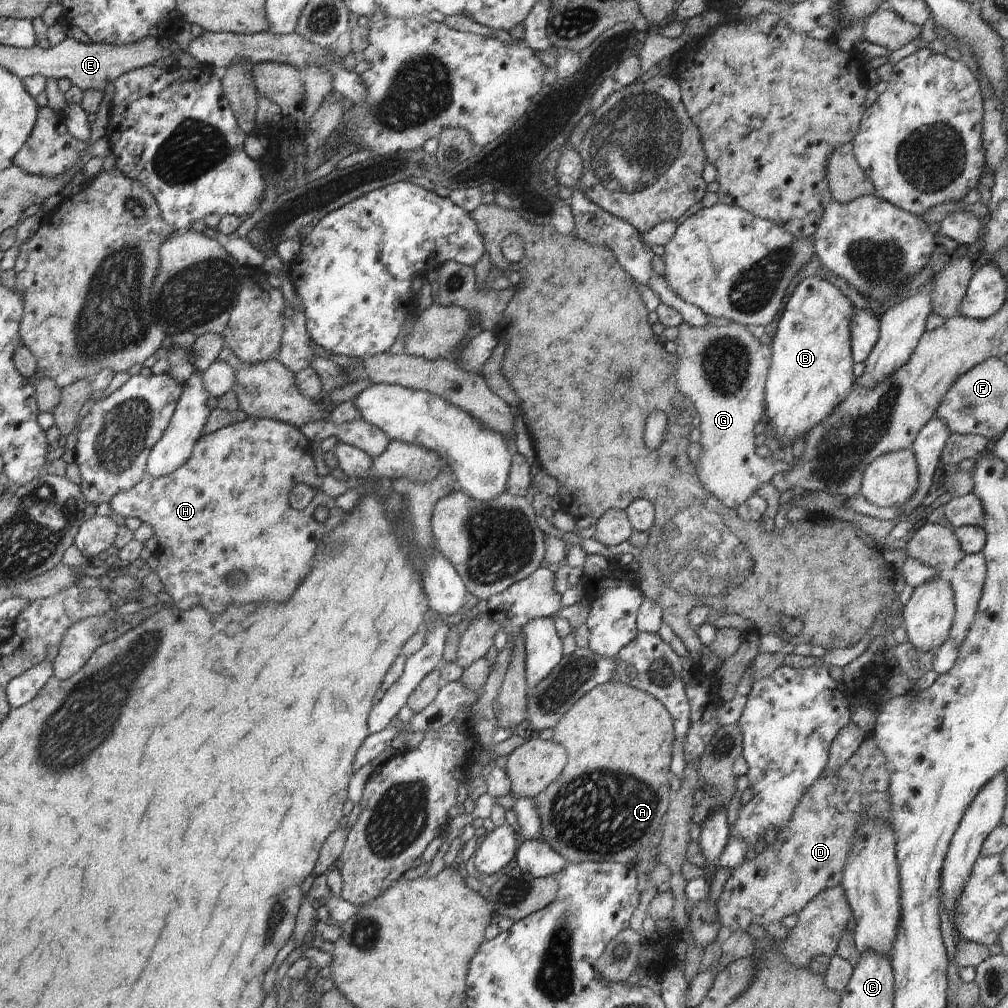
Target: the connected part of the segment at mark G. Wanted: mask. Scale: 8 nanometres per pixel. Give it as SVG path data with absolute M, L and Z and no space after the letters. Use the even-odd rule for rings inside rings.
M682 323L678 327L675 340L676 355L679 358L679 370L675 374L677 388L692 401L697 410L696 415L701 419L697 428L701 434L698 444L702 447L702 454L695 467L696 476L711 495L716 496L724 506L735 510L756 494L764 482L770 482L774 475L788 468L785 462L765 459L756 454L754 428L765 411L765 382L771 363L771 347L760 344L752 335L752 328L740 323L725 327L710 324L705 327L693 327Z

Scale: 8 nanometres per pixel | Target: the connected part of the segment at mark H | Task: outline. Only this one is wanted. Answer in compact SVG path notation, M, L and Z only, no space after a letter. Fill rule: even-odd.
M246 417L246 420L242 422L225 426L213 433L203 434L194 445L190 458L178 470L175 470L172 474L158 478L146 472L143 479L136 483L136 486L133 486L130 490L115 494L115 497L110 499L109 504L114 515L120 514L124 518L140 518L142 523L153 528L155 532L154 536L158 539L159 544L157 550L159 561L156 572L164 585L164 590L174 600L174 606L178 606L182 610L188 610L192 606L202 606L210 614L222 614L226 610L224 606L228 606L228 604L246 606L246 604L252 604L252 602L288 602L292 598L294 590L300 586L300 580L304 580L310 574L312 564L314 564L314 552L316 552L316 548L322 544L324 538L328 536L328 532L334 530L334 526L342 524L349 517L348 512L343 511L336 505L335 499L330 498L330 496L322 492L323 477L317 475L316 467L312 460L312 453L312 442L295 426L274 419ZM318 506L326 506L329 512L326 522L320 524L314 520L314 510ZM234 571L240 571L246 576L246 584L244 586L238 588L238 586L228 584L228 577Z

